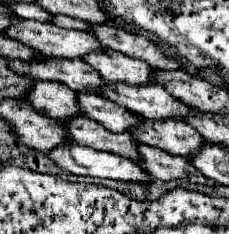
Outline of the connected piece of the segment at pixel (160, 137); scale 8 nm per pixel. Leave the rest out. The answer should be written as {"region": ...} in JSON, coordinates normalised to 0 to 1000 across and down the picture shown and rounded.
{"region":[[[629,517],[629,551],[594,551],[576,585],[786,671],[856,662],[891,620],[891,585],[803,517]]]}

